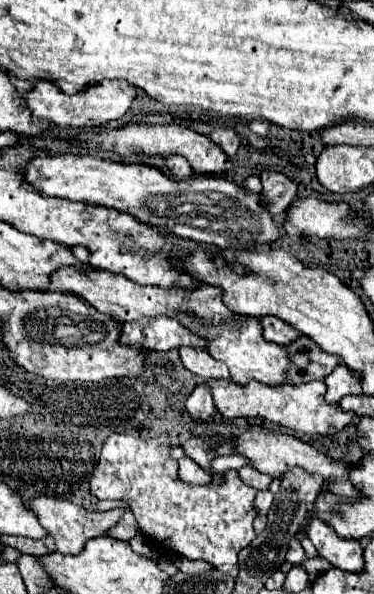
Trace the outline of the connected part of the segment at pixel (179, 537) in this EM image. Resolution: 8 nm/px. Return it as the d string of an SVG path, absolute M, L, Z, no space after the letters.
M110 434L104 442L98 464L94 466L92 480L90 480L90 492L98 500L124 500L130 506L140 530L148 538L152 538L160 546L164 546L166 550L186 556L190 560L206 560L214 568L236 576L238 574L238 552L256 538L256 532L252 526L252 522L256 518L256 510L254 510L256 490L246 486L238 478L236 470L224 472L224 482L220 486L216 486L212 482L206 486L192 486L192 484L182 482L178 478L176 460L164 456L164 442L168 442L168 438L140 440L134 436Z

